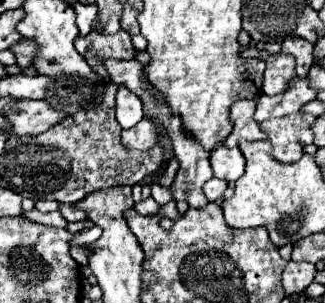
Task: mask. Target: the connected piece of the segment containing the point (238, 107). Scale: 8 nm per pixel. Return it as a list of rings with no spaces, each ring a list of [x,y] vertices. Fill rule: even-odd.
[[[236,101],[230,109],[230,121],[232,121],[232,132],[240,135],[246,141],[258,141],[258,139],[266,139],[266,135],[262,133],[262,129],[258,129],[260,125],[254,121],[254,109],[256,103],[254,101]]]

